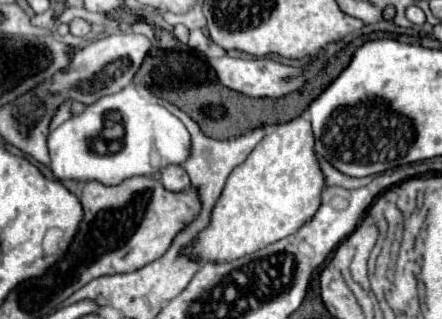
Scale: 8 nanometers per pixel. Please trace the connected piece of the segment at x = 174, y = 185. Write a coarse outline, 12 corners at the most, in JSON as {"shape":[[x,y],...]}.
{"shape":[[181,165],[161,171],[161,183],[169,191],[183,191],[191,185]]}

